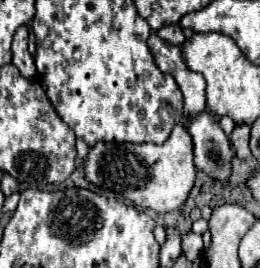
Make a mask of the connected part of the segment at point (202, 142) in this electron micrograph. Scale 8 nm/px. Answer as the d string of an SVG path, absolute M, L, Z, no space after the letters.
M202 112L190 120L186 128L194 140L196 168L220 184L230 184L234 152L214 116L210 116L210 112Z

